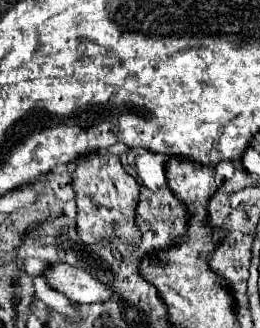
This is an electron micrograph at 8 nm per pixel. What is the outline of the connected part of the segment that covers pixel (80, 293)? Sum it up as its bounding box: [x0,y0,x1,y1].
[42,262,114,304]

